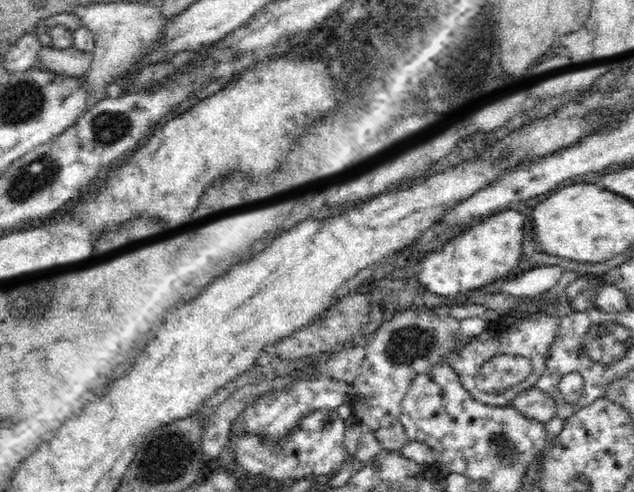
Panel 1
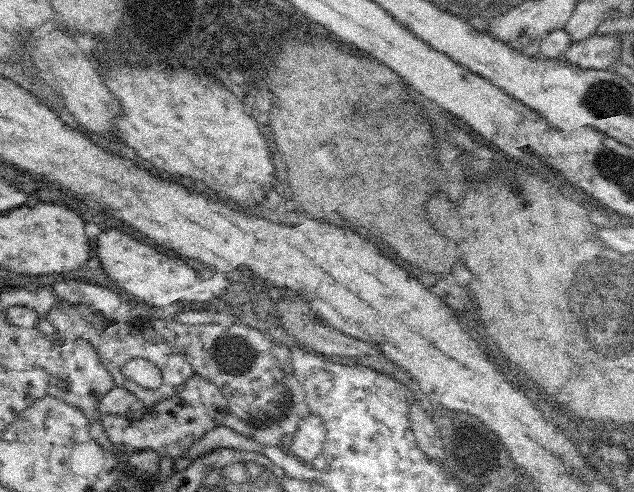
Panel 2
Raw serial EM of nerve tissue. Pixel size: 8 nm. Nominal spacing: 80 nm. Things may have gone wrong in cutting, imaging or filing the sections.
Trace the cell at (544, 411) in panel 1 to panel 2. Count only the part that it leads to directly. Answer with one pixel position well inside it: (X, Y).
(117, 401)

